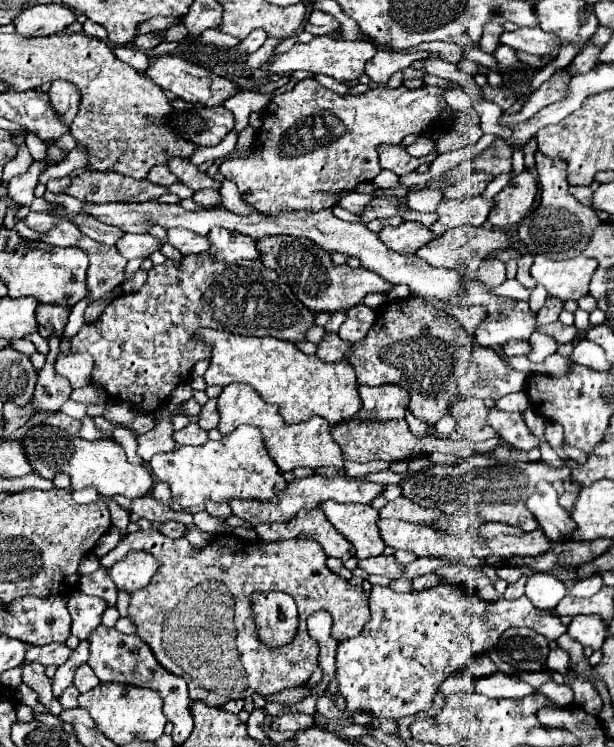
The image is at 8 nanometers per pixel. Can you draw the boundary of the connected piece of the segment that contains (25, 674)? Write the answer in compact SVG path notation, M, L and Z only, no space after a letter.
M40 663L22 665L22 681L38 693L38 701L46 707L48 713L52 713L56 717L60 715L62 707L60 707L58 697L54 697L54 693L52 693L50 679L44 675L44 665L40 665Z

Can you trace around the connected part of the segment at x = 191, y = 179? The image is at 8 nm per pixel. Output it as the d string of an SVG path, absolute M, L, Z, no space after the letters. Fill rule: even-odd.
M172 157L168 159L166 167L178 175L178 181L182 181L184 185L188 185L190 189L198 191L198 189L204 189L204 187L210 187L210 189L220 189L220 181L208 177L206 173L202 173L196 165L190 163L190 159L180 159L180 157Z

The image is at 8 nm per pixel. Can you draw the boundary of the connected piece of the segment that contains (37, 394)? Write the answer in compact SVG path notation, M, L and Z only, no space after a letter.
M60 337L48 339L50 353L46 355L46 365L40 371L36 391L34 391L34 397L32 397L36 411L42 411L42 409L44 411L58 411L70 399L72 389L70 389L68 381L54 373L54 359L56 359L60 341Z

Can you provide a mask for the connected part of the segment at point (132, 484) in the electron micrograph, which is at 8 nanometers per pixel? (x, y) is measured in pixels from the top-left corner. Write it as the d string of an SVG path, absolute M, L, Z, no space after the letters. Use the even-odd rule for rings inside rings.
M36 425L32 427L22 441L26 459L34 473L54 479L58 473L66 473L70 477L70 489L84 489L84 487L96 487L98 493L114 497L114 495L124 495L130 499L142 497L150 491L154 485L150 469L144 465L132 465L126 459L124 447L114 441L114 439L96 439L96 441L86 441L82 437L72 437L66 431L60 431L58 427L48 427L48 425Z

